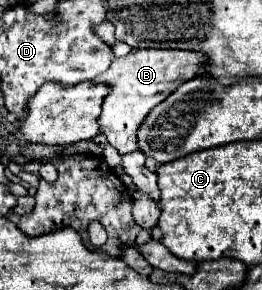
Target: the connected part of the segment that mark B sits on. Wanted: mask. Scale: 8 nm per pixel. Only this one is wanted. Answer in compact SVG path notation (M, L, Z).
M137 49L127 57L115 59L101 77L93 79L93 83L109 85L109 95L103 101L103 109L97 121L99 131L121 155L137 151L137 129L141 127L141 121L145 121L149 111L165 101L169 93L173 93L183 81L189 81L195 75L203 75L205 59L207 57L199 51L183 49Z

